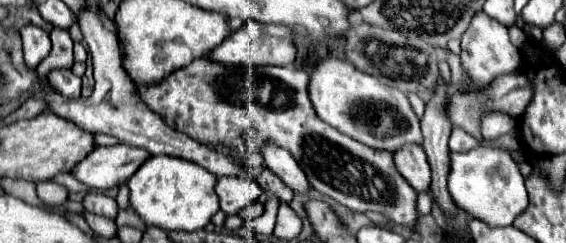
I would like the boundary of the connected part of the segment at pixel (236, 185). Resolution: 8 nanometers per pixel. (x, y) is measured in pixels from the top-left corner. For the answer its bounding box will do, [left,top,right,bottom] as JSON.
[216,176,262,216]

